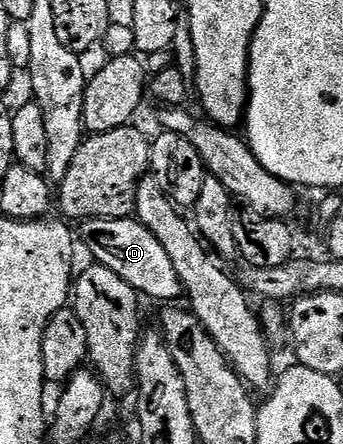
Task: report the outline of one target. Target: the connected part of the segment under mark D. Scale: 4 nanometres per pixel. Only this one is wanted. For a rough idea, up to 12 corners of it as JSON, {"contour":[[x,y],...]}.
{"contour":[[137,219],[87,220],[80,243],[142,297],[182,299],[159,238]]}

